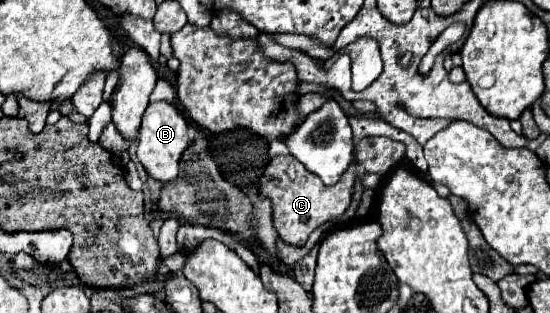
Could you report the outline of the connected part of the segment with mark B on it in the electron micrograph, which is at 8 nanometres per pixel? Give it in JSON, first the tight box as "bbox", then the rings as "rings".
{"bbox":[138,101,190,183],"rings":[[[166,101],[150,103],[144,113],[140,135],[138,135],[138,159],[144,165],[148,177],[152,177],[160,183],[174,181],[178,177],[180,157],[186,151],[188,143],[190,143],[188,121],[184,119],[184,115],[174,105],[170,105]]]}

